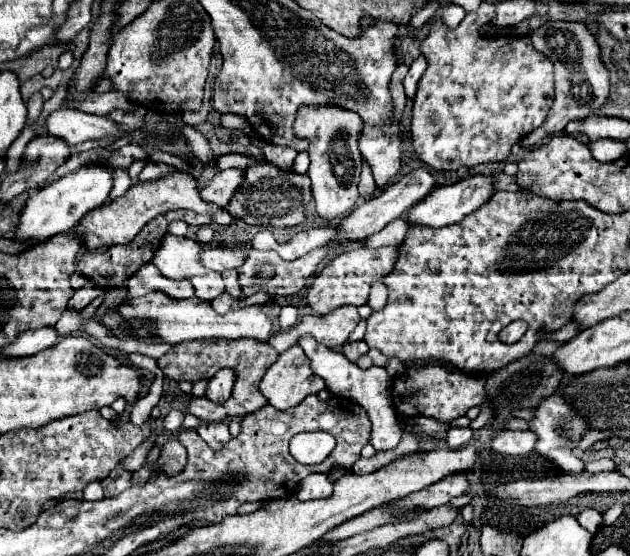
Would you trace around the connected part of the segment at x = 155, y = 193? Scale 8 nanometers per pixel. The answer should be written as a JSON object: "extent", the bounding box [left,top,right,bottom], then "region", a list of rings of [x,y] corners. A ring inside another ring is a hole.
{"extent":[72,173,232,251],"region":[[[174,173],[174,175],[170,175],[166,179],[158,179],[154,183],[138,183],[134,187],[130,187],[116,201],[104,203],[102,207],[88,211],[88,215],[82,219],[82,223],[78,227],[74,227],[72,231],[82,239],[84,249],[88,249],[88,251],[106,249],[106,247],[112,247],[118,243],[130,243],[148,221],[152,221],[156,215],[172,211],[172,209],[192,209],[202,215],[212,215],[214,223],[220,223],[220,225],[232,223],[230,213],[226,213],[220,207],[210,207],[210,203],[202,203],[196,183],[194,183],[194,179],[190,179],[190,175]]]}

